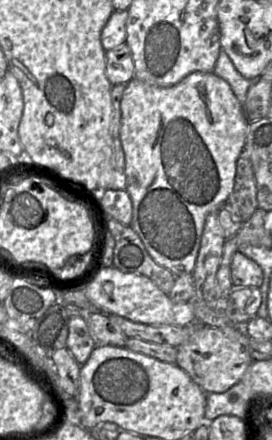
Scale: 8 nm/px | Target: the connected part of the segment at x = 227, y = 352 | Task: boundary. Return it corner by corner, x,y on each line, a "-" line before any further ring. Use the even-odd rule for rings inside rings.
200,326
186,343
177,348
175,364
205,393
223,393
239,382
252,362
246,347
232,341
217,328

